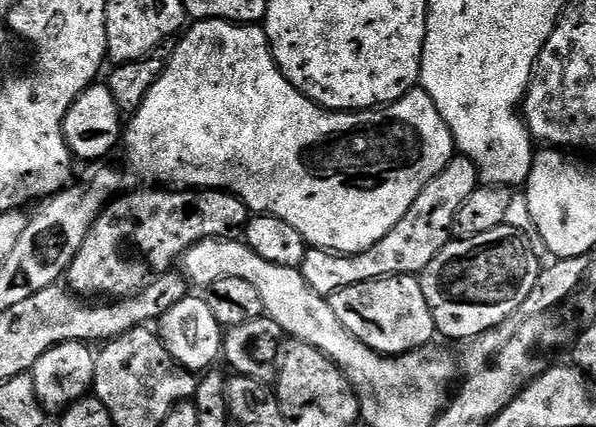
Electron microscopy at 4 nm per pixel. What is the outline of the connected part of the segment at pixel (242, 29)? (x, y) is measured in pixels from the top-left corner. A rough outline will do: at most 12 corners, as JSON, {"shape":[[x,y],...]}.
{"shape":[[203,19],[123,131],[146,184],[371,249],[453,160],[424,89],[327,111]]}

